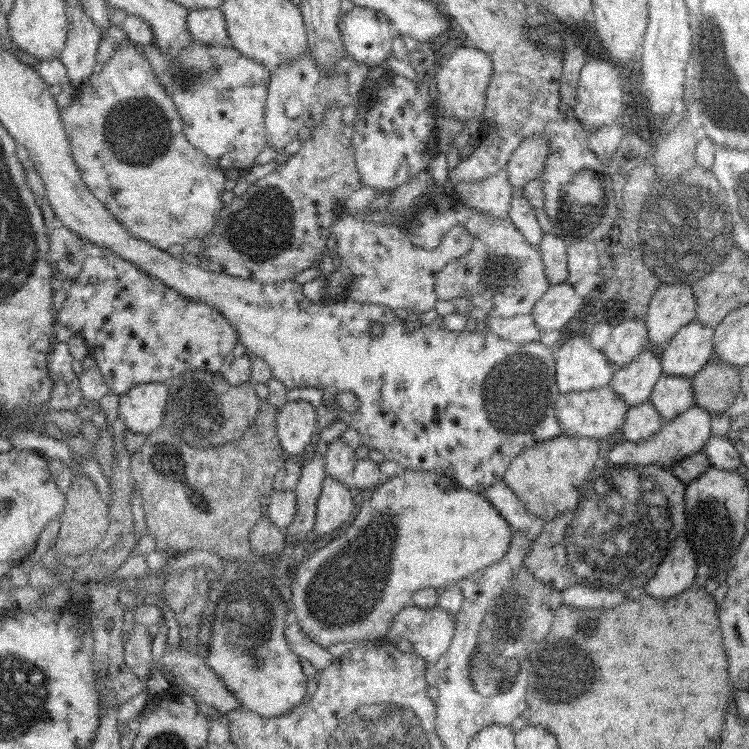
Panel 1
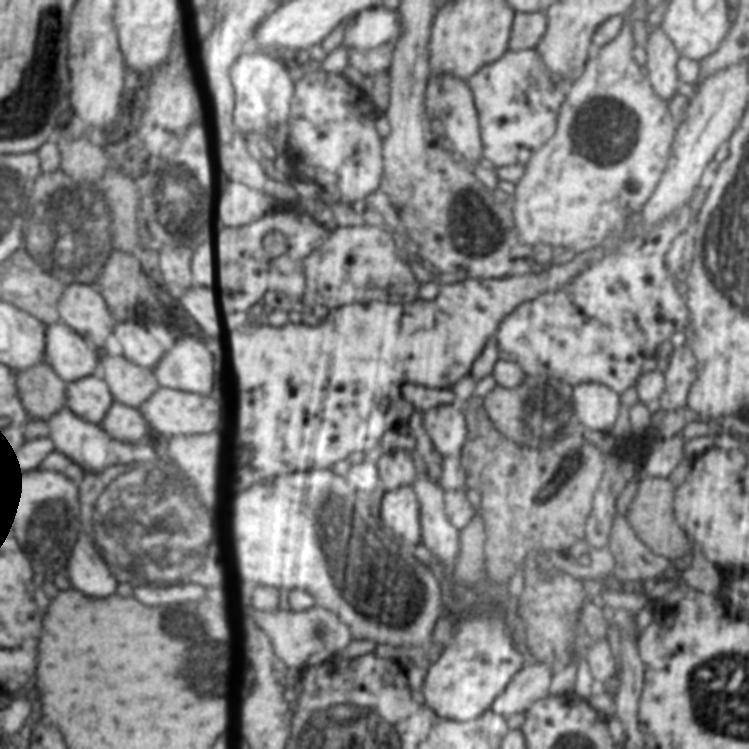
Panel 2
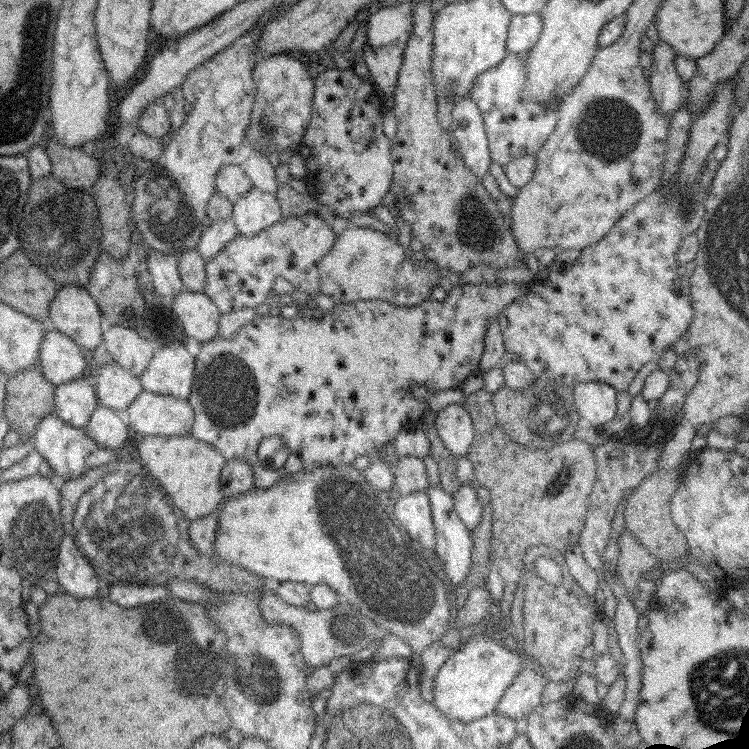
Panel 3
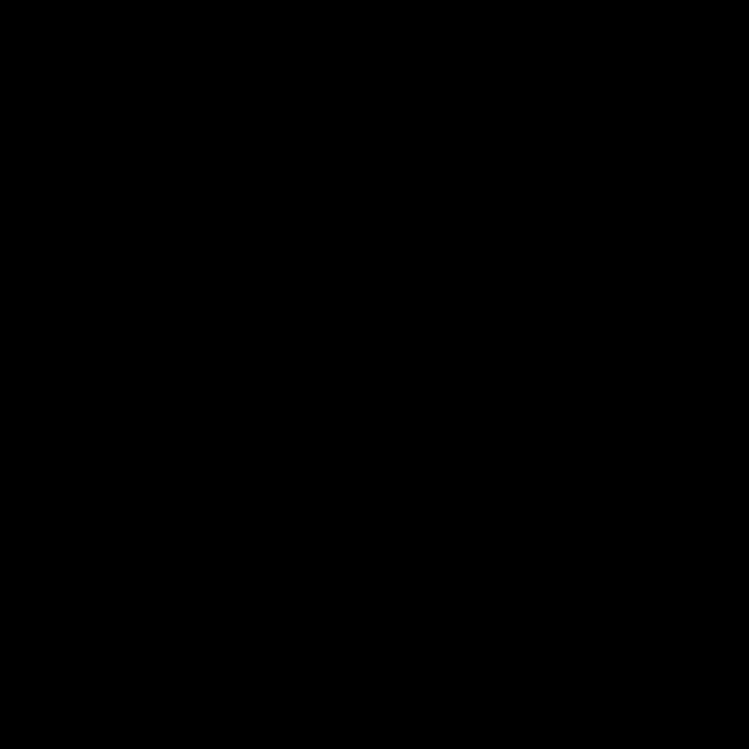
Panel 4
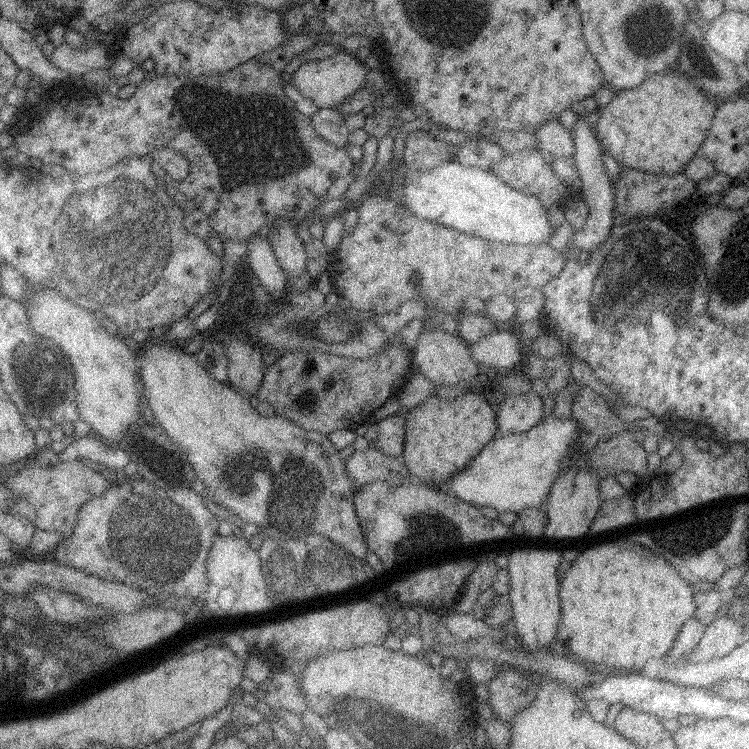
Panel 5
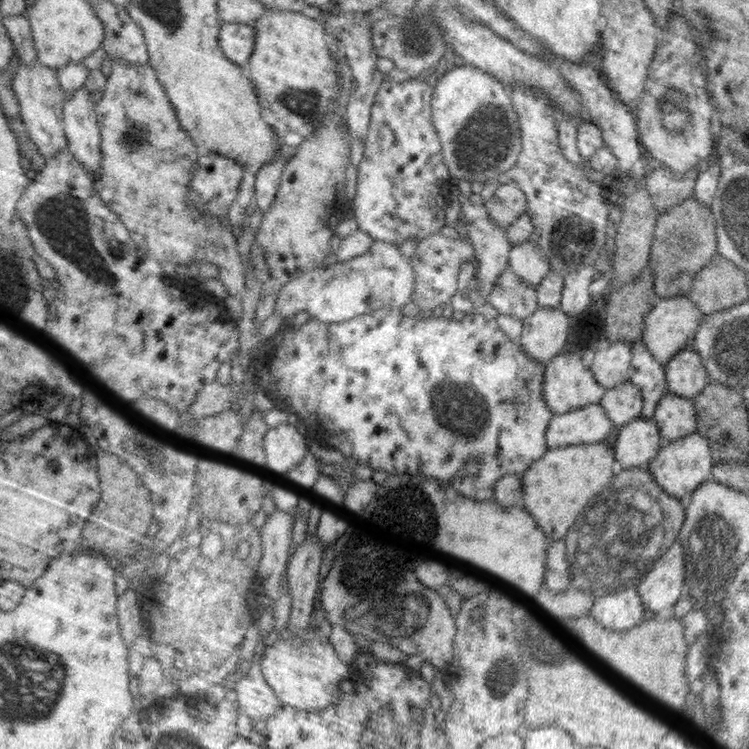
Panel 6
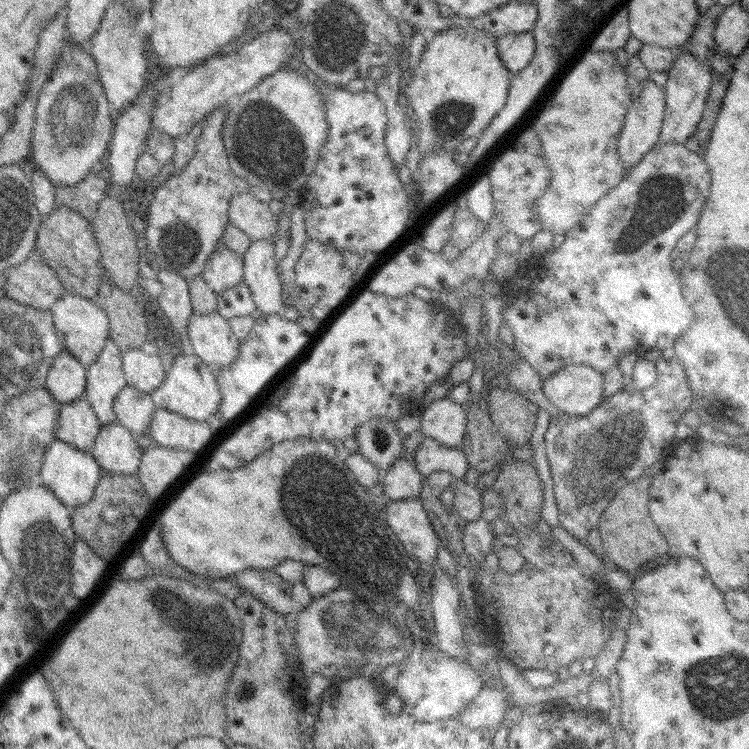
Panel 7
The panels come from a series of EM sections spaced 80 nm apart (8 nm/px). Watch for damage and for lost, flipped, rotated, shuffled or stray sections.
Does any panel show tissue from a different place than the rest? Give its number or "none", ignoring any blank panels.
5

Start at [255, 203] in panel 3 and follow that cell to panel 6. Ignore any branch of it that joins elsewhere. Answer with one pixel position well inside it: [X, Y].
[491, 244]

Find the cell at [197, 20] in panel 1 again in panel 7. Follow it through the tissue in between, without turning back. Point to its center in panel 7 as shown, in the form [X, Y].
[516, 51]

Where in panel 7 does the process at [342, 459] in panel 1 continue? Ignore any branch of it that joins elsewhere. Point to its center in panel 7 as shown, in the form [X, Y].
[401, 482]

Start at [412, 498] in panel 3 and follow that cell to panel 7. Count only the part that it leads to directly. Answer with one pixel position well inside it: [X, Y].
[407, 519]

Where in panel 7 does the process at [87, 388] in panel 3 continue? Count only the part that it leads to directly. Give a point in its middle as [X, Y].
[78, 425]

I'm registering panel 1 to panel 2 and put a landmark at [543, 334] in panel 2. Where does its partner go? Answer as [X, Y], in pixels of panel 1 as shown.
[199, 333]

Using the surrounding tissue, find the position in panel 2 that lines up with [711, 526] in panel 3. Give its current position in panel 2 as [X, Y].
[707, 526]

